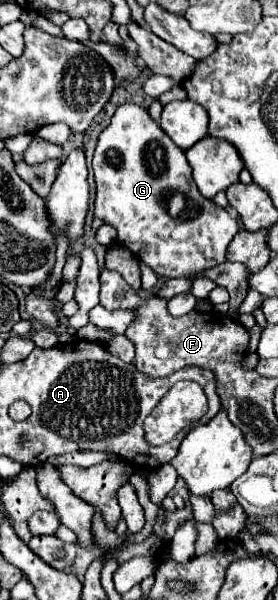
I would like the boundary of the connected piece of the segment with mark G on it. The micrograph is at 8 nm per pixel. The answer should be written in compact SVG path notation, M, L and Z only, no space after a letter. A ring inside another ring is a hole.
M123 103L117 107L115 115L111 117L109 127L105 127L97 139L97 147L93 153L93 175L95 175L95 207L93 215L103 219L105 223L117 229L117 243L127 247L135 253L143 263L147 263L159 277L187 277L195 271L203 271L211 265L225 263L227 245L237 235L239 227L237 221L213 201L205 197L197 197L201 201L199 215L193 219L173 219L165 211L165 197L171 193L191 193L193 179L191 167L185 159L185 153L171 141L171 137L151 119L147 109L135 103ZM113 159L119 159L121 165L113 165Z

